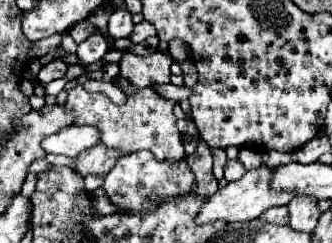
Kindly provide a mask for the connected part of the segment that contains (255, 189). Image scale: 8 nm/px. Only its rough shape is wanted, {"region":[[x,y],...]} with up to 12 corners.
{"region":[[270,167],[248,171],[204,201],[196,223],[252,221],[286,205],[268,191]]}

